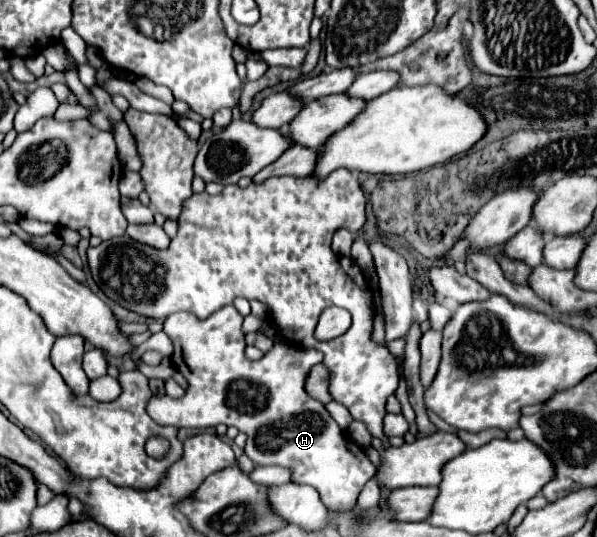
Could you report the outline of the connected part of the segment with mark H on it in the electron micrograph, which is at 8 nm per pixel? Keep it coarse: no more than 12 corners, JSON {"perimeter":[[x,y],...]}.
{"perimeter":[[167,316],[181,400],[161,426],[235,426],[255,466],[291,470],[329,510],[375,466],[305,394],[323,354],[247,360],[243,316]]}

